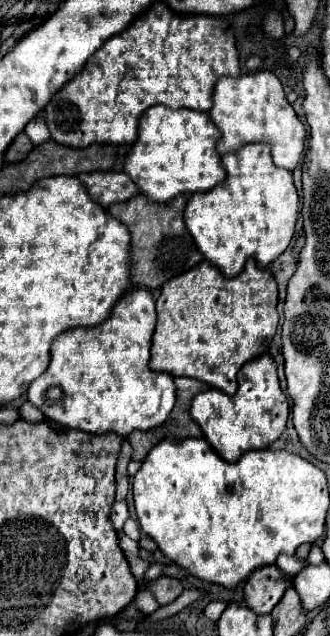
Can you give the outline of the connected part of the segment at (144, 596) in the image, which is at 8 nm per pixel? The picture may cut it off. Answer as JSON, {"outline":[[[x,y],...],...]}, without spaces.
{"outline":[[[139,591],[137,597],[135,597],[135,605],[137,605],[143,613],[147,613],[147,615],[155,613],[155,611],[161,607],[161,605],[153,599],[153,595],[151,595],[149,591]]]}

